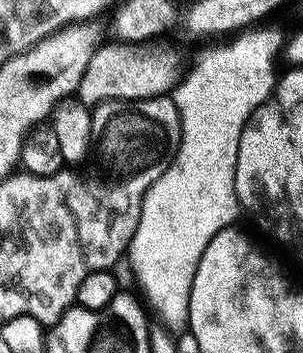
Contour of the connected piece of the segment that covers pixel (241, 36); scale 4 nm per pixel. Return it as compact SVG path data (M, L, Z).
M268 25L245 29L221 41L224 43L206 51L193 64L192 71L184 79L181 77L175 87L174 101L180 113L180 147L166 172L162 172L162 176L158 176L158 180L154 180L152 187L144 194L136 234L131 237L130 245L132 266L165 327L183 327L187 323L190 288L194 284L194 272L198 272L198 260L202 260L206 244L210 244L218 232L233 225L237 221L236 214L241 213L240 202L236 198L236 161L240 137L252 115L276 87L278 69L272 61L279 54L281 57L286 46L286 34Z

